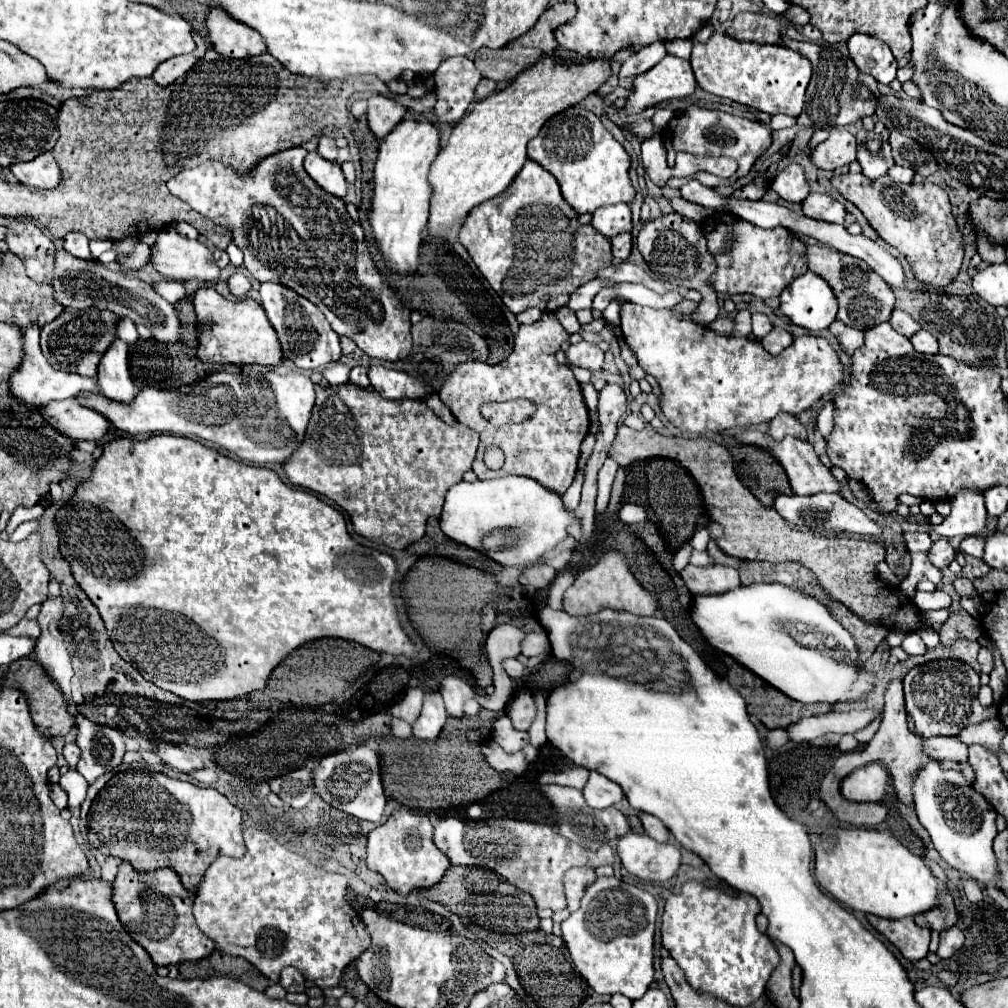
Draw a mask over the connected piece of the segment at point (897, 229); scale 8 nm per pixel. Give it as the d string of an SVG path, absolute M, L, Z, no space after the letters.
M862 173L836 175L832 177L832 183L842 197L864 213L868 223L886 243L906 255L916 279L934 287L944 287L958 275L964 255L962 235L950 213L950 201L942 187L934 183L902 185L892 181L890 175L870 181Z

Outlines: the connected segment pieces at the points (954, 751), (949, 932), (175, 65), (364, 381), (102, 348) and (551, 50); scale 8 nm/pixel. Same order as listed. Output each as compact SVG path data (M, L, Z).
M932 737L924 741L924 753L934 761L956 761L964 763L968 759L968 747L956 737Z
M954 925L952 929L946 929L940 933L940 947L938 947L938 955L940 959L948 959L952 957L964 943L964 933Z
M192 53L172 57L172 59L164 61L162 65L158 65L158 69L154 71L152 79L154 79L158 85L166 87L166 85L170 85L172 81L176 81L178 77L182 77L186 71L190 71L190 69L196 65L196 61L198 61L198 57L194 57Z
M354 367L354 369L350 371L350 381L352 381L354 385L358 385L358 387L368 387L370 381L368 381L368 377L366 377L366 367Z
M66 309L58 319L54 319L52 323L42 327L42 333L40 333L42 353L50 361L50 365L58 371L96 377L102 355L116 339L118 319L122 319L122 317L118 317L116 313L110 313L110 311Z
M562 1L562 3L556 3L556 5L548 7L548 9L540 15L538 23L536 23L528 33L524 33L522 37L510 41L510 43L504 45L502 49L486 49L486 47L482 47L482 49L476 53L476 59L474 59L476 69L478 69L478 71L482 73L482 77L486 77L486 79L492 79L492 81L512 81L514 77L518 77L518 73L522 73L522 71L530 69L532 65L536 65L536 61L540 61L540 57L544 57L544 55L558 55L558 57L564 57L564 59L566 59L566 51L560 49L560 45L558 45L558 41L556 41L556 37L554 37L554 31L556 31L560 25L564 25L566 21L574 19L574 13L576 13L576 3L566 3L566 1Z

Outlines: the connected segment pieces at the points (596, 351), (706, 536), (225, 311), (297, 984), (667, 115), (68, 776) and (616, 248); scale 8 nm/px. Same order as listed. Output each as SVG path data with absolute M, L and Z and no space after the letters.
M588 341L570 345L570 349L566 351L566 357L570 365L584 367L590 371L600 371L604 365L604 351L596 343L588 343Z
M700 529L700 531L696 531L696 533L694 533L694 537L690 539L692 547L694 547L694 549L698 549L698 551L706 551L708 541L710 541L710 533L708 533L708 529Z
M202 287L194 293L192 303L198 317L198 341L200 341L198 357L204 363L212 363L212 365L226 365L226 363L280 365L282 363L284 357L282 357L278 333L274 333L274 327L270 325L266 311L258 301L254 299L228 301L212 287Z
M294 967L282 969L278 983L280 983L286 991L290 991L290 993L302 993L302 991L306 991L306 987L304 987L304 977L302 977L302 973L300 973L298 969L294 969Z
M656 109L656 113L652 115L650 121L654 123L656 129L664 129L672 117L674 117L674 111L670 111L670 109Z
M70 769L68 773L64 773L60 777L60 787L66 791L68 795L68 807L80 807L82 801L86 799L86 789L88 789L88 783L86 779L76 771L76 769Z
M620 233L610 239L612 241L612 255L620 261L626 261L630 251L632 251L632 237L630 233Z

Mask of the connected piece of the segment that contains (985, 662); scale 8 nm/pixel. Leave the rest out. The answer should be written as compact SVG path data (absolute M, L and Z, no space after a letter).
M980 647L978 652L978 662L982 673L990 674L993 669L993 654L985 647Z

